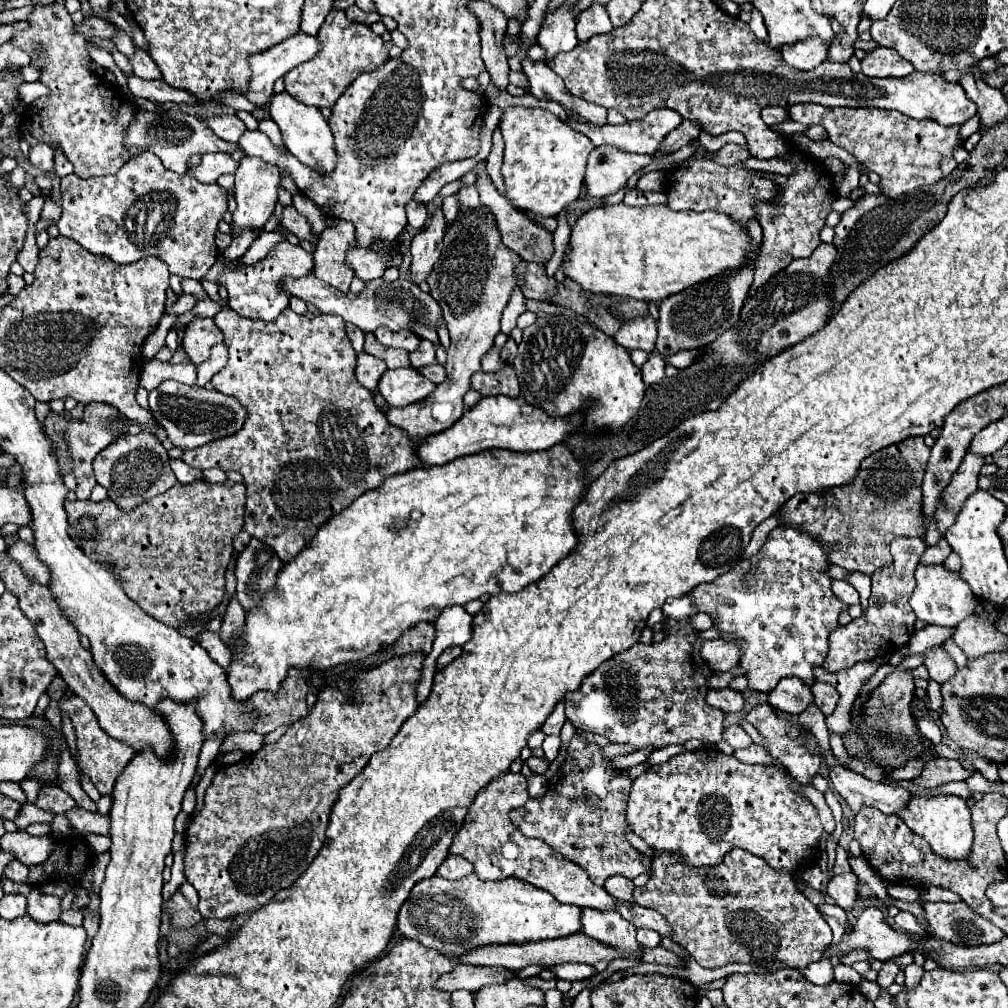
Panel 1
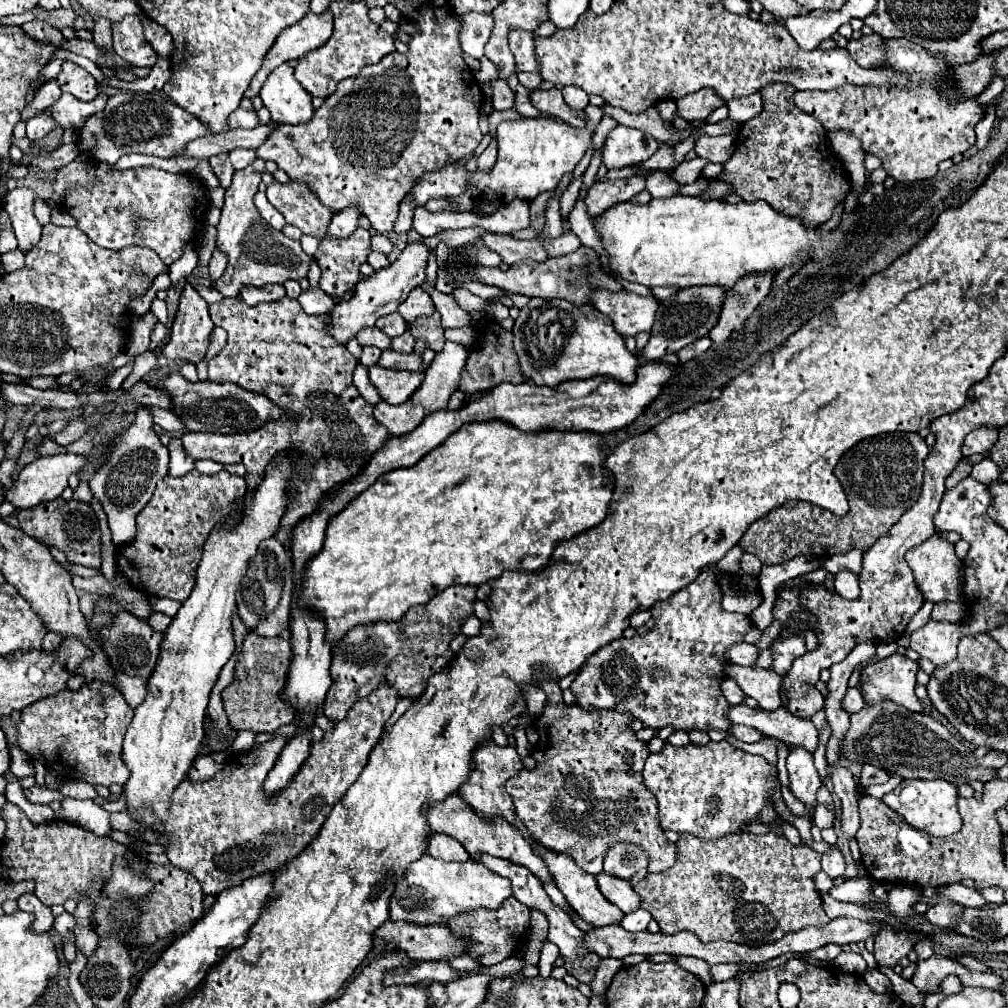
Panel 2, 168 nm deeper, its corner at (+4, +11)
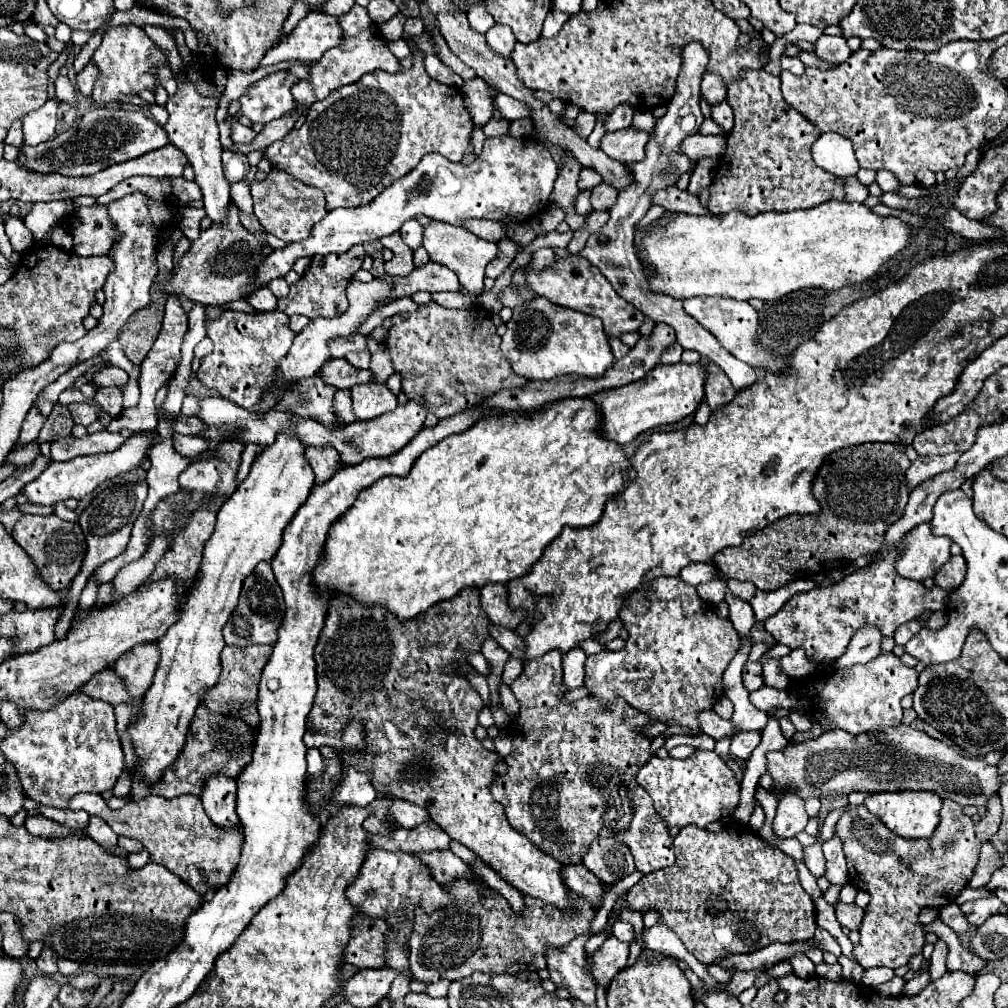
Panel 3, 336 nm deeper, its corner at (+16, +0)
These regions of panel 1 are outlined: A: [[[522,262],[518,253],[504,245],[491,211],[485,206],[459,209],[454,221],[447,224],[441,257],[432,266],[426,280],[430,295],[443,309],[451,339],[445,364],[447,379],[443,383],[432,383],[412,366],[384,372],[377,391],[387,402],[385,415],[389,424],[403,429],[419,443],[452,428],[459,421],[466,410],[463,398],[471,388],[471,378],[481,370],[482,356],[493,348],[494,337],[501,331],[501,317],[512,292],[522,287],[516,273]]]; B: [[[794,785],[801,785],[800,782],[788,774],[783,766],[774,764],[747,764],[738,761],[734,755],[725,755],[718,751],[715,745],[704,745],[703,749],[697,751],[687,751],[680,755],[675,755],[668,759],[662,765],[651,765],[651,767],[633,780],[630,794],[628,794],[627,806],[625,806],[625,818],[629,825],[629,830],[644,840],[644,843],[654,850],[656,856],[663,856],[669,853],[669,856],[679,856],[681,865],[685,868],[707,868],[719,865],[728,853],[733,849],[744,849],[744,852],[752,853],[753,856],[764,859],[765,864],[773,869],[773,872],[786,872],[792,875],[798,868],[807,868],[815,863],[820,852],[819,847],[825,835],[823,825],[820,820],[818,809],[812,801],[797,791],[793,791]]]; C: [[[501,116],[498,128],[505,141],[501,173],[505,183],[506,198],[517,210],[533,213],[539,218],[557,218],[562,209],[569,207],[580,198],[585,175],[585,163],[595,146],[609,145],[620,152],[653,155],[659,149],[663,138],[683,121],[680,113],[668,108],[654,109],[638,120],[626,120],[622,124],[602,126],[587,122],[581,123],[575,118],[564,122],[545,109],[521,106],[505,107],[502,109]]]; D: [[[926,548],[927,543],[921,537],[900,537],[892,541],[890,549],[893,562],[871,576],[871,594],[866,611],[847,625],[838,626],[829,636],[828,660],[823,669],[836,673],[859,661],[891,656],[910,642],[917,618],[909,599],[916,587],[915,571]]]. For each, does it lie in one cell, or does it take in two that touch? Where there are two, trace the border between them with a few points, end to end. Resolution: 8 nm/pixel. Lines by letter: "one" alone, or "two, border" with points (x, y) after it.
A: two, border (437, 384), (424, 398), (404, 406), (390, 405), (388, 407)
B: one
C: two, border (566, 123), (575, 130), (579, 130), (595, 145)
D: one

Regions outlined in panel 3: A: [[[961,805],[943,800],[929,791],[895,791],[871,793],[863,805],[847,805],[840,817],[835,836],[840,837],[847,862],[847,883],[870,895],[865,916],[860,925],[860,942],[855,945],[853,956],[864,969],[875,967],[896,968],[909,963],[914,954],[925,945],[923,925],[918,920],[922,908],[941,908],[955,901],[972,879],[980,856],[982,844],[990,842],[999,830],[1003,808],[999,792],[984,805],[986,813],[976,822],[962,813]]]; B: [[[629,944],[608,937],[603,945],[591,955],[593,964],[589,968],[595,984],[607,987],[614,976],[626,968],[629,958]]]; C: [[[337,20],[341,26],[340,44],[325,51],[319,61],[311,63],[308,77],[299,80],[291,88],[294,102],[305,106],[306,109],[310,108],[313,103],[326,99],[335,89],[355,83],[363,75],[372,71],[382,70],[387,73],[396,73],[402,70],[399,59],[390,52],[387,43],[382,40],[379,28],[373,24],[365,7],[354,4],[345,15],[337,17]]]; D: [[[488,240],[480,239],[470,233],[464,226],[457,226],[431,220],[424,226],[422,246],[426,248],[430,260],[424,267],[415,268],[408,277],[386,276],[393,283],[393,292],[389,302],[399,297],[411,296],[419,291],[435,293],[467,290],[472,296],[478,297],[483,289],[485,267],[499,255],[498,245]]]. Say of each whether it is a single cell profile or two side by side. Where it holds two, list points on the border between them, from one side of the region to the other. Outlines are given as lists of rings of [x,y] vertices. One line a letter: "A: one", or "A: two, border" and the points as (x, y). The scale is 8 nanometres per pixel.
A: two, border (943, 800), (939, 808), (939, 824), (928, 838), (901, 836), (892, 831), (863, 803)
B: one
C: one
D: two, border (431, 260), (447, 266), (458, 277), (459, 282), (463, 286)

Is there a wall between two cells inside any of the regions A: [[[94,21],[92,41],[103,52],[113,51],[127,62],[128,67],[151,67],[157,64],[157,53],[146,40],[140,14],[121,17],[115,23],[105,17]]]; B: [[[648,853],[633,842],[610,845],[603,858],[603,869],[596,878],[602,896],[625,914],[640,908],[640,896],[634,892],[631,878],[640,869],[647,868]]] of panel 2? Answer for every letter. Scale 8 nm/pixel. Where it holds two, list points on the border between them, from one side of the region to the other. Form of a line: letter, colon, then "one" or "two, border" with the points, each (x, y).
A: two, border (111, 23), (111, 37), (113, 50)
B: two, border (603, 869), (608, 873), (629, 881)

